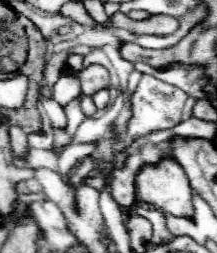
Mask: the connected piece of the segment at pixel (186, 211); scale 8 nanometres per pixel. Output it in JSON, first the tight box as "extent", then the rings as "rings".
{"extent":[136,159,194,217],"rings":[[[162,159],[156,165],[144,165],[136,175],[136,185],[144,203],[152,203],[174,217],[194,215],[190,181],[174,159]]]}

